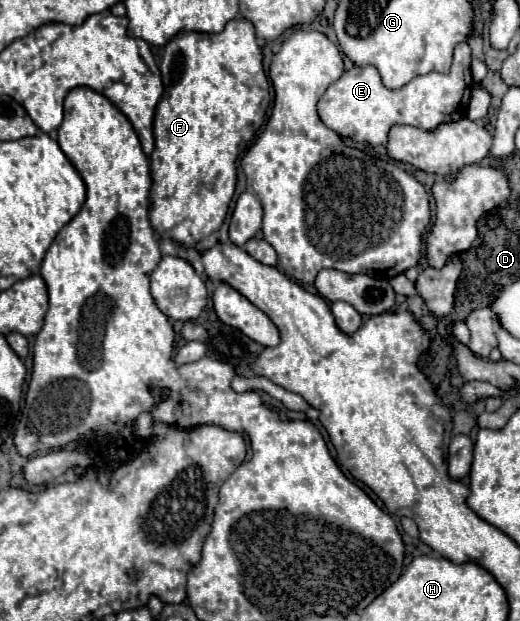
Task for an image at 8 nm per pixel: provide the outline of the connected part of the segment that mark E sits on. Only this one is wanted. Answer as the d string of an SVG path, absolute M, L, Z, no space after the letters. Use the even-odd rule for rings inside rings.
M460 42L454 48L454 62L448 74L430 72L426 76L416 76L412 82L398 90L390 90L382 84L376 66L354 66L324 92L318 102L318 114L322 122L340 136L348 136L354 142L368 142L372 146L386 144L392 126L410 124L420 130L432 130L438 124L466 116L472 92L470 62L472 50L468 42Z

